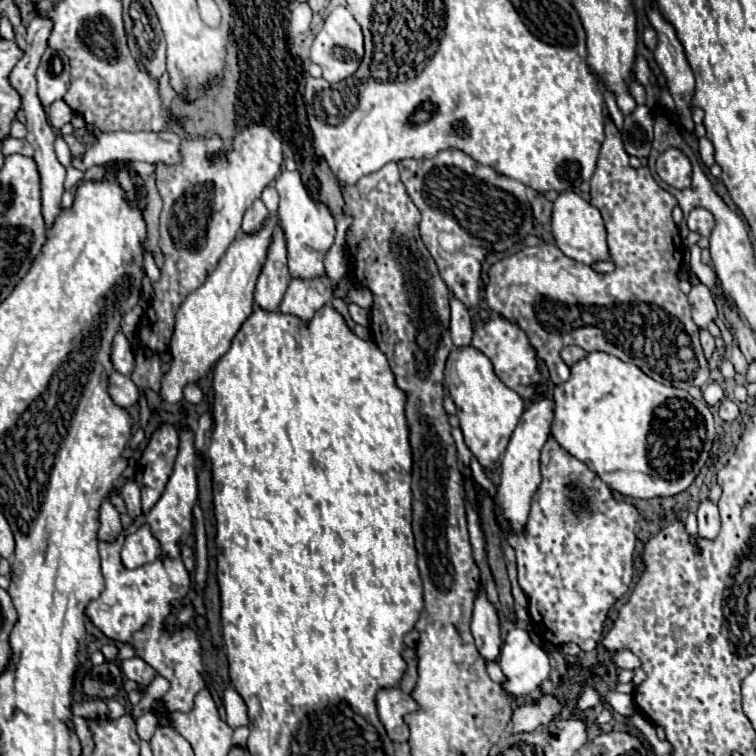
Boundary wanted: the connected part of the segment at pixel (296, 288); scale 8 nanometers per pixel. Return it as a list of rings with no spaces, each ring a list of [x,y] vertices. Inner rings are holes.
[[[328,275],[312,279],[290,279],[290,285],[280,303],[280,311],[310,321],[314,311],[332,299],[332,285],[334,283],[328,279]]]

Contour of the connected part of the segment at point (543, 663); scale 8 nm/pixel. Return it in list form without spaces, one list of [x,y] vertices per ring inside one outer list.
[[[520,627],[506,635],[506,641],[500,647],[498,665],[504,673],[502,689],[514,699],[538,691],[540,683],[546,681],[550,673],[548,653],[534,645],[528,633]]]

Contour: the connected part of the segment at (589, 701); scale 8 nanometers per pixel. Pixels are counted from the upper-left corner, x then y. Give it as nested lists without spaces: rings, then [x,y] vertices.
[[[590,685],[582,687],[582,693],[576,699],[576,711],[584,713],[586,709],[594,708],[600,703],[600,695],[596,693],[596,689],[592,689]]]

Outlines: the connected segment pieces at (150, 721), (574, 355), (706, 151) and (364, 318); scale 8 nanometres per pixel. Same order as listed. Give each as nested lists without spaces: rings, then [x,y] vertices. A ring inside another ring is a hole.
[[[144,713],[142,717],[136,719],[138,735],[140,735],[140,739],[144,739],[144,741],[150,741],[150,735],[154,733],[154,727],[158,727],[158,719],[156,719],[154,713]]]
[[[564,347],[562,349],[562,359],[568,363],[568,365],[574,365],[578,359],[582,359],[582,357],[586,357],[586,351],[582,351],[580,347]]]
[[[706,137],[699,139],[699,156],[702,163],[710,168],[714,163],[714,147]]]
[[[350,305],[348,309],[350,309],[350,317],[354,323],[360,323],[364,327],[370,324],[370,310],[362,309],[358,305]]]

